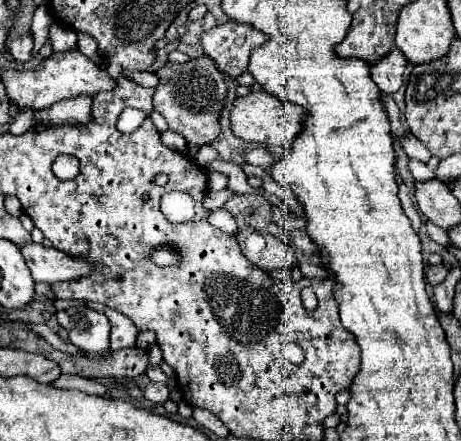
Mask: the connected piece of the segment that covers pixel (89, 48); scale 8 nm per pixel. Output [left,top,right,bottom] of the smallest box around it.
[77,34,105,70]

